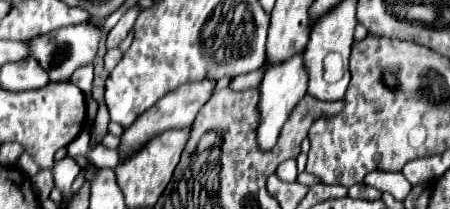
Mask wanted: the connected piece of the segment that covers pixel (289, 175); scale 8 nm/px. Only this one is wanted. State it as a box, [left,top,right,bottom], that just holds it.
[276,159,298,181]

